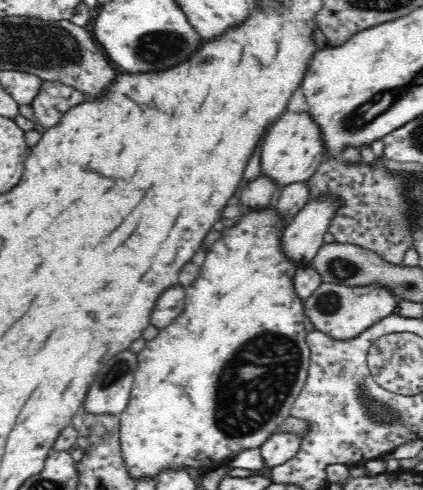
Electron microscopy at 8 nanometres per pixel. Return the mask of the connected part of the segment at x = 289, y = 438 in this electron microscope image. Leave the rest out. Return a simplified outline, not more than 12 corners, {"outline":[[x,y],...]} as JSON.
{"outline":[[273,434],[260,447],[265,468],[295,456],[301,439]]}

